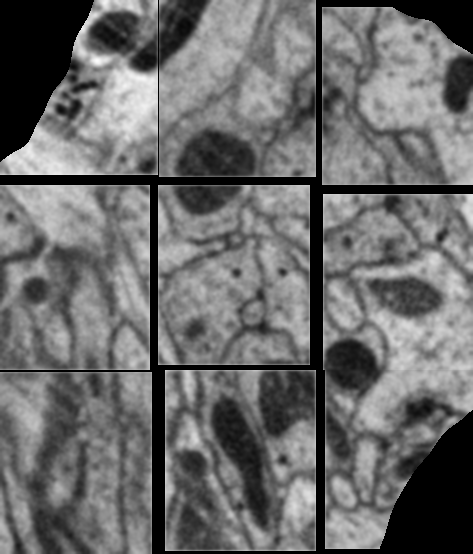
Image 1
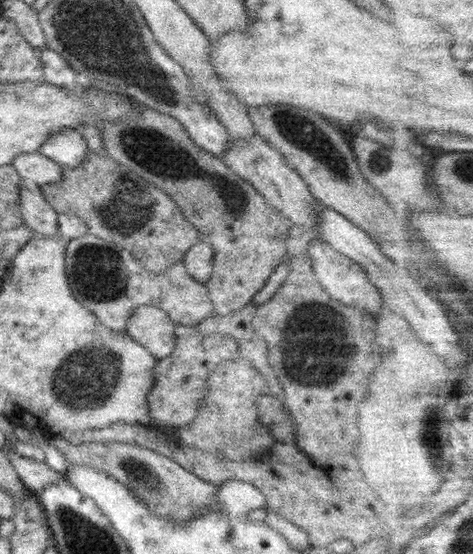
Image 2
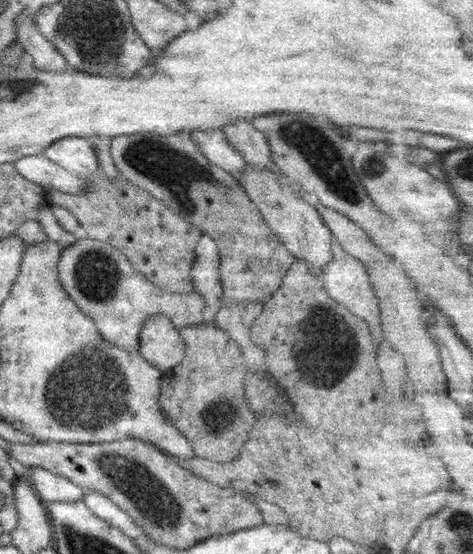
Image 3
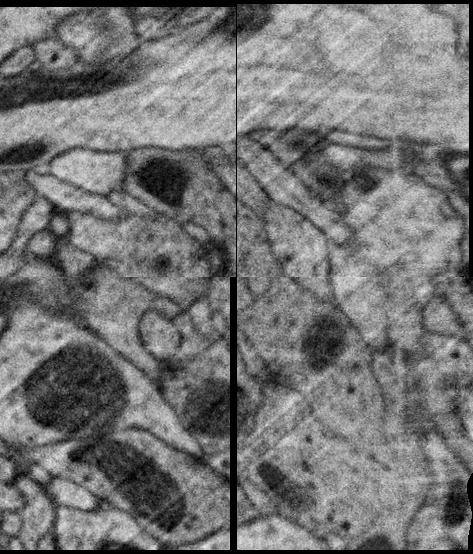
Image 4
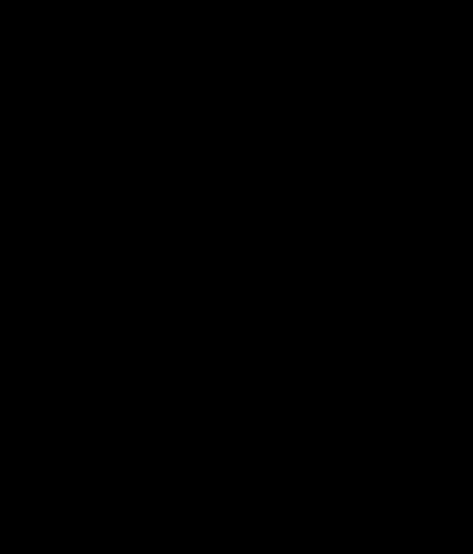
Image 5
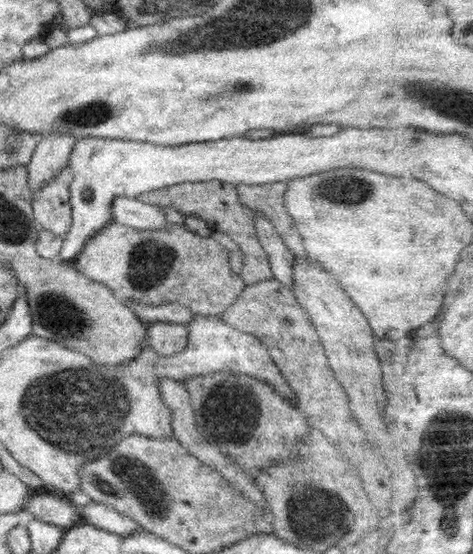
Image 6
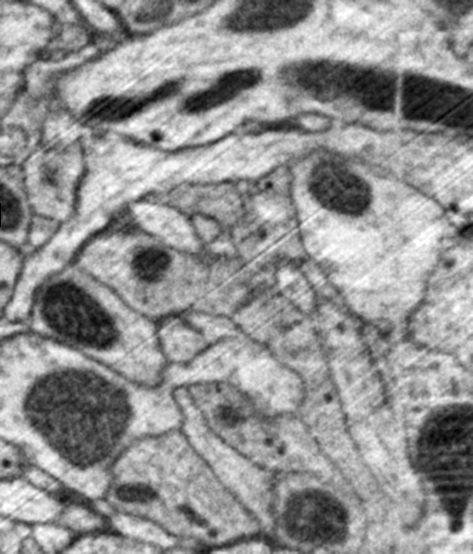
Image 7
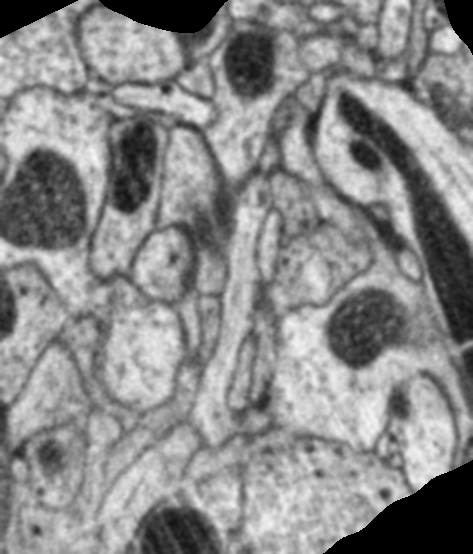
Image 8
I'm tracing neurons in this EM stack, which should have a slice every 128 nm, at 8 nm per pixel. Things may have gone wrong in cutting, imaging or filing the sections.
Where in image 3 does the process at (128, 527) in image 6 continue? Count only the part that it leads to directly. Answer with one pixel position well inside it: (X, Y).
(50, 487)

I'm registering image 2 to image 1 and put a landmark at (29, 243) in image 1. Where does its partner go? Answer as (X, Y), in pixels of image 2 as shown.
(417, 187)

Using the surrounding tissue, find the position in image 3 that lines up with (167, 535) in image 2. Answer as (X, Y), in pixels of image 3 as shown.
(166, 543)

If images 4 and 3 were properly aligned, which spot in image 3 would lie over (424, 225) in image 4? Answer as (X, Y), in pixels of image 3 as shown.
(427, 220)

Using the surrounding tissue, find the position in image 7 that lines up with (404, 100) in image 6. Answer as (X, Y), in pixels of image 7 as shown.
(405, 107)

